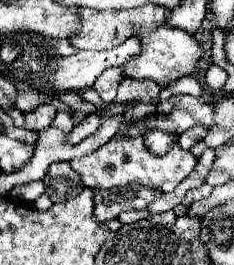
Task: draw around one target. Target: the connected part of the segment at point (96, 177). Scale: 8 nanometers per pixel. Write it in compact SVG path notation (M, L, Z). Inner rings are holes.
M142 136L136 138L114 138L106 142L102 148L94 150L92 154L86 154L82 158L70 160L70 166L80 174L84 186L92 190L102 190L102 188L114 188L114 186L126 186L132 182L138 182L140 186L146 188L158 188L162 192L172 192L196 166L196 158L192 152L186 152L174 142L174 148L166 156L152 156L142 142Z

